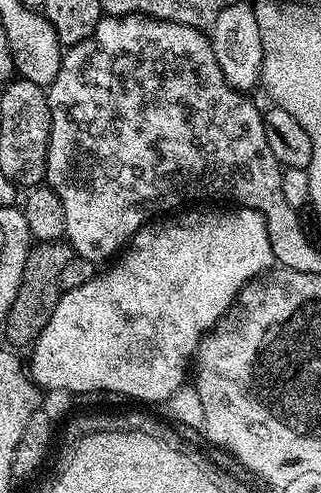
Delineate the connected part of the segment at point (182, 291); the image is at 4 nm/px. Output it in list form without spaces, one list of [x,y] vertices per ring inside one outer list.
[[[188,208],[186,211],[179,211],[174,215],[167,215],[162,219],[155,219],[142,225],[135,232],[126,248],[122,250],[121,256],[118,258],[119,265],[105,270],[104,273],[103,270],[96,272],[93,280],[85,283],[85,287],[66,290],[60,296],[53,315],[49,315],[49,323],[45,323],[45,331],[41,331],[41,335],[29,349],[31,352],[31,365],[29,361],[31,380],[39,386],[40,390],[60,389],[65,395],[72,395],[71,393],[120,393],[121,396],[132,397],[135,401],[166,403],[173,395],[173,391],[180,389],[188,380],[189,362],[194,358],[203,336],[227,314],[227,309],[234,303],[236,295],[242,291],[243,286],[254,277],[259,276],[262,271],[272,268],[275,261],[273,247],[269,243],[269,231],[265,227],[263,216],[252,209],[223,208],[227,209]]]

